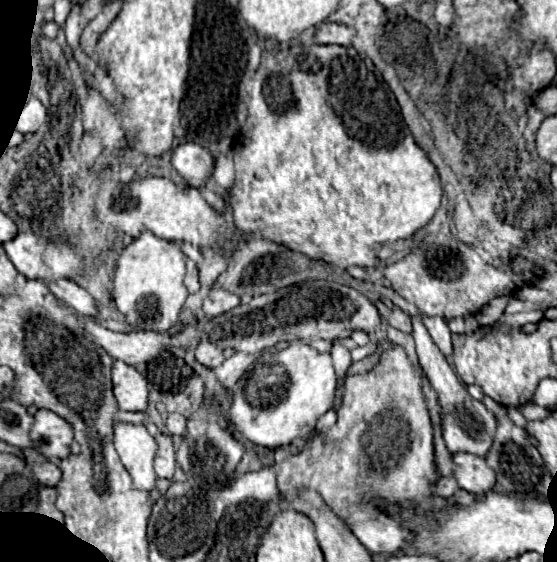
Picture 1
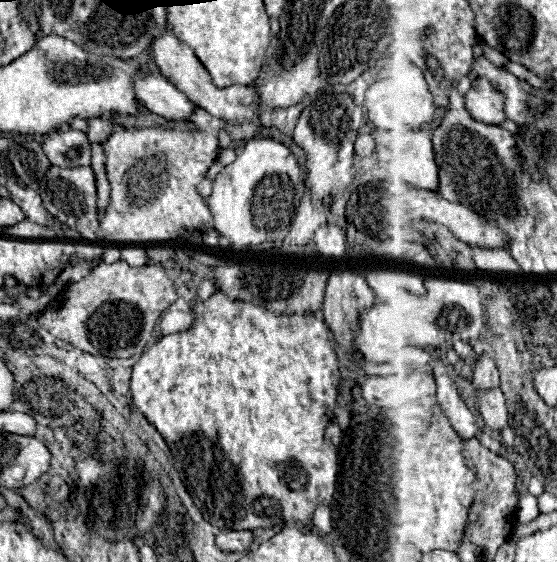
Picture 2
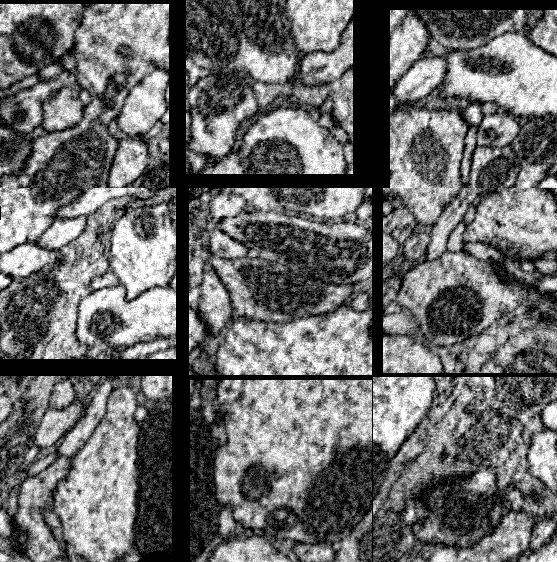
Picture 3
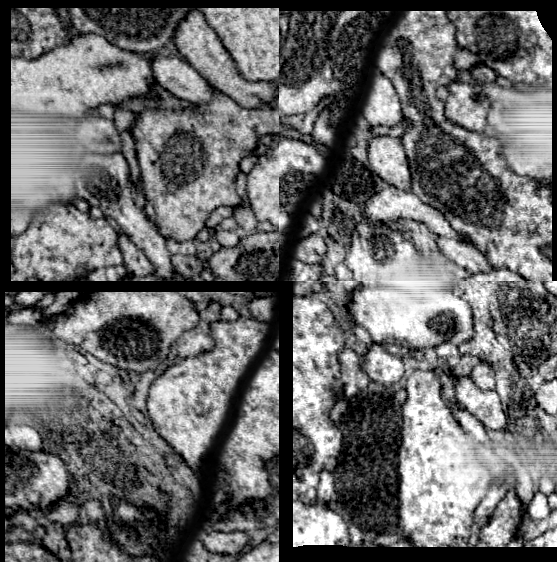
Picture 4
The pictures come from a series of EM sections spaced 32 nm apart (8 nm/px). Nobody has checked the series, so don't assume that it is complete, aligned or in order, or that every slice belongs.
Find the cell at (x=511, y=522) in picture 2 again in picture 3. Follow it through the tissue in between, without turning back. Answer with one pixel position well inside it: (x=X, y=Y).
(x=35, y=495)

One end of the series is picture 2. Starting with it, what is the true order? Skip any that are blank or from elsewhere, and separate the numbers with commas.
2, 3, 4, 1

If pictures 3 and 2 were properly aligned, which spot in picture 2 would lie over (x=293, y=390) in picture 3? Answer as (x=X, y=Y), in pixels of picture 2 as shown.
(x=259, y=378)

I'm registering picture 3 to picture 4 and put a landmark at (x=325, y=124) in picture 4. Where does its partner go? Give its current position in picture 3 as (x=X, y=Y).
(x=245, y=95)

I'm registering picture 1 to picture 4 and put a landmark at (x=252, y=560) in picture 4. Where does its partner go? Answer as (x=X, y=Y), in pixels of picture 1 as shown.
(x=316, y=14)

